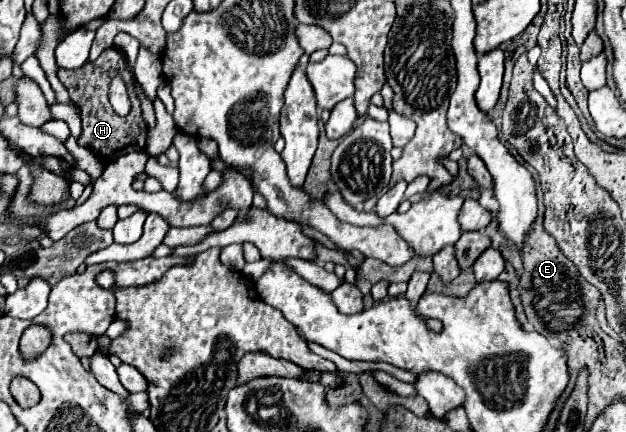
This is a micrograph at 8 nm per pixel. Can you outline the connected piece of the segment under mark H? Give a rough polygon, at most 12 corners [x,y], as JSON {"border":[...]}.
{"border":[[106,48],[60,82],[82,114],[78,144],[104,162],[146,148],[136,94],[118,116],[110,82],[126,66]]}

